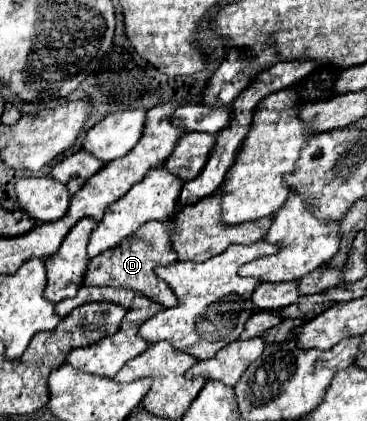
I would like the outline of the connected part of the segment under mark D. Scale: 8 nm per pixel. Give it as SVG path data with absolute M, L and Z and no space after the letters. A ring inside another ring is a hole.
M172 221L164 223L146 223L140 227L134 235L124 239L118 247L112 247L98 257L94 257L86 269L84 285L112 285L112 287L126 287L144 293L146 297L154 299L156 303L164 307L176 307L176 295L174 291L164 283L156 281L154 269L158 265L172 265L178 261L176 251L172 249Z

